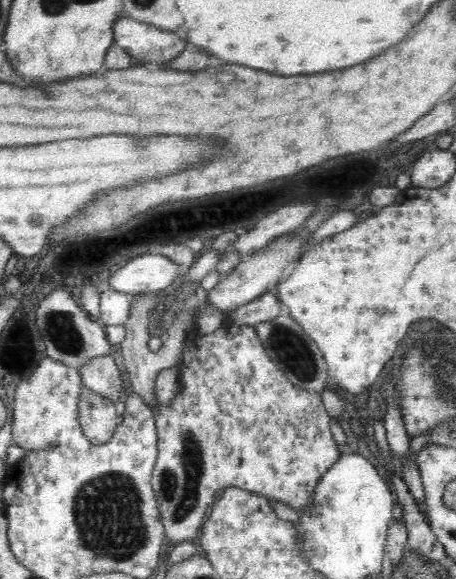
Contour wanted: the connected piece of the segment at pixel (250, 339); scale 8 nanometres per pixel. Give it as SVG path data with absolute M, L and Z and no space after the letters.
M254 326L217 328L213 337L207 337L199 349L195 349L195 339L191 339L183 357L209 359L211 355L219 355L219 361L193 363L193 367L181 373L181 391L171 405L157 405L152 410L158 451L151 484L170 547L195 538L209 505L214 504L221 489L243 489L267 500L281 501L297 512L303 511L315 499L319 481L341 455L321 398L297 388L285 377L267 354Z

